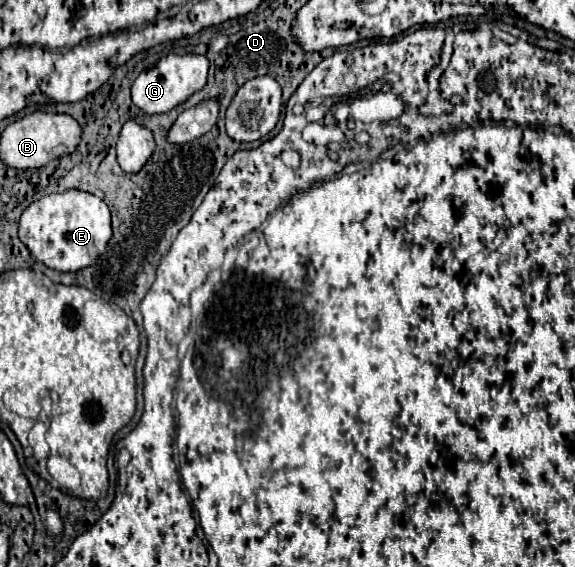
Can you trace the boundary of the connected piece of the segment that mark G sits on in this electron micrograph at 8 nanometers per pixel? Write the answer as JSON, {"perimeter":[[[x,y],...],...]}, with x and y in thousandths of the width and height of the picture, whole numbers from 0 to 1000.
{"perimeter":[[[292,95],[285,99],[268,120],[250,123],[230,148],[230,180],[237,190],[243,190],[250,201],[285,201],[310,183],[323,180],[337,162],[351,159],[362,134],[362,106],[358,99],[341,95]]]}

